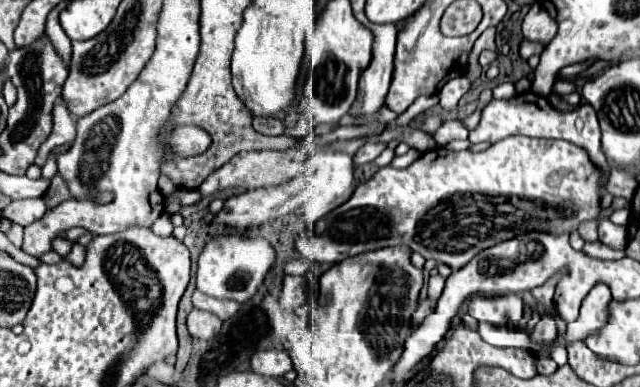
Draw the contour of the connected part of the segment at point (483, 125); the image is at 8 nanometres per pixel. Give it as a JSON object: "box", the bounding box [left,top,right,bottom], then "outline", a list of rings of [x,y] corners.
{"box":[470,93,608,171],"outline":[[[518,93],[510,99],[492,99],[484,111],[482,111],[482,119],[478,123],[478,127],[474,131],[470,131],[470,141],[472,143],[480,143],[480,141],[488,141],[488,143],[496,143],[500,139],[506,139],[510,135],[526,135],[526,137],[548,137],[548,139],[568,139],[584,149],[588,149],[592,161],[596,161],[596,165],[600,163],[600,167],[606,171],[608,163],[606,157],[600,149],[600,127],[598,127],[598,119],[594,109],[588,103],[578,105],[578,109],[574,111],[558,111],[550,105],[550,101],[542,95],[536,93]]]}

